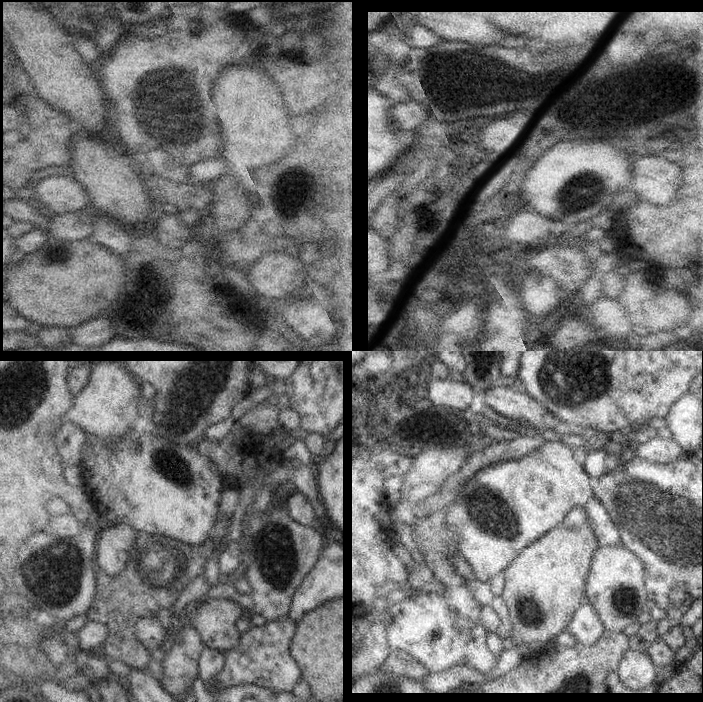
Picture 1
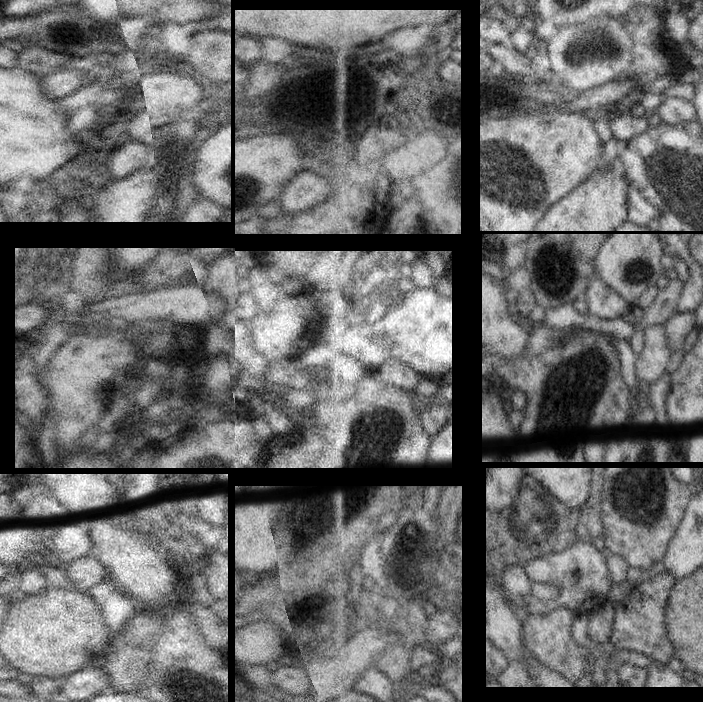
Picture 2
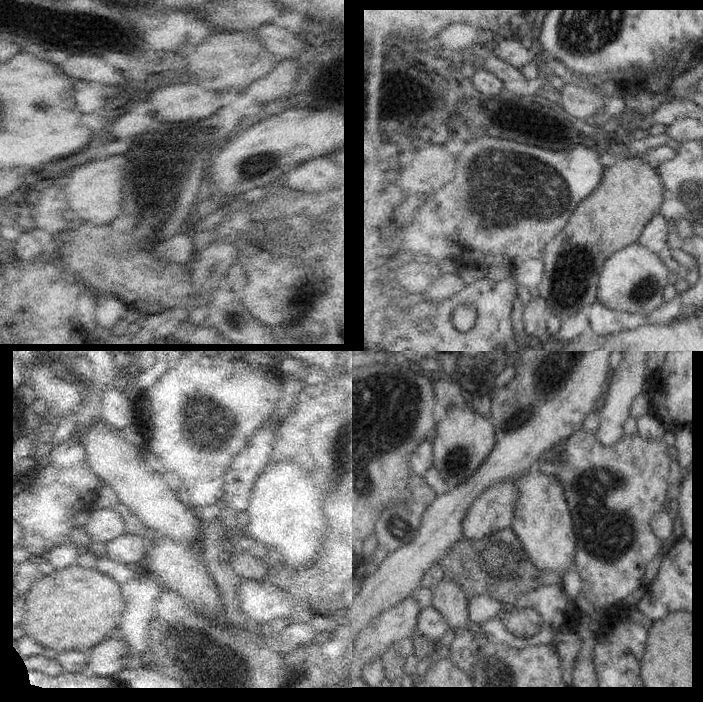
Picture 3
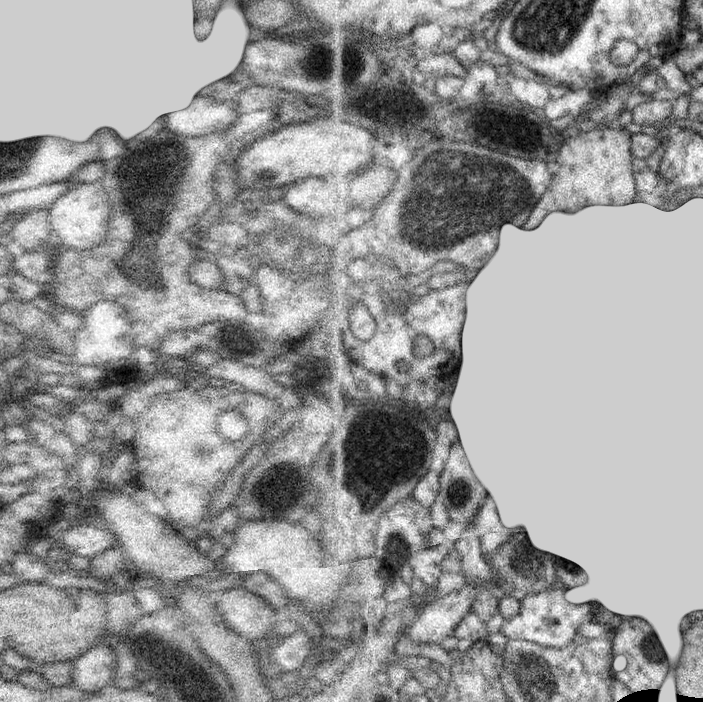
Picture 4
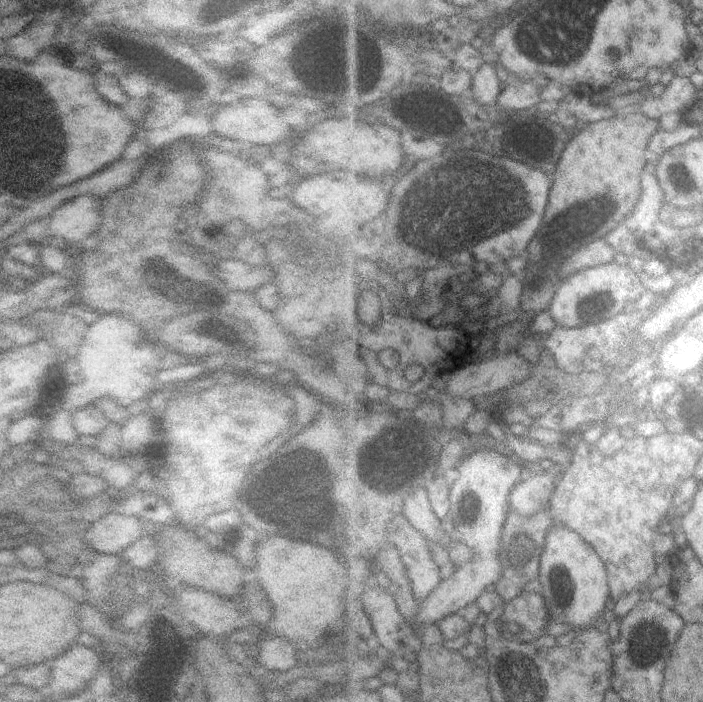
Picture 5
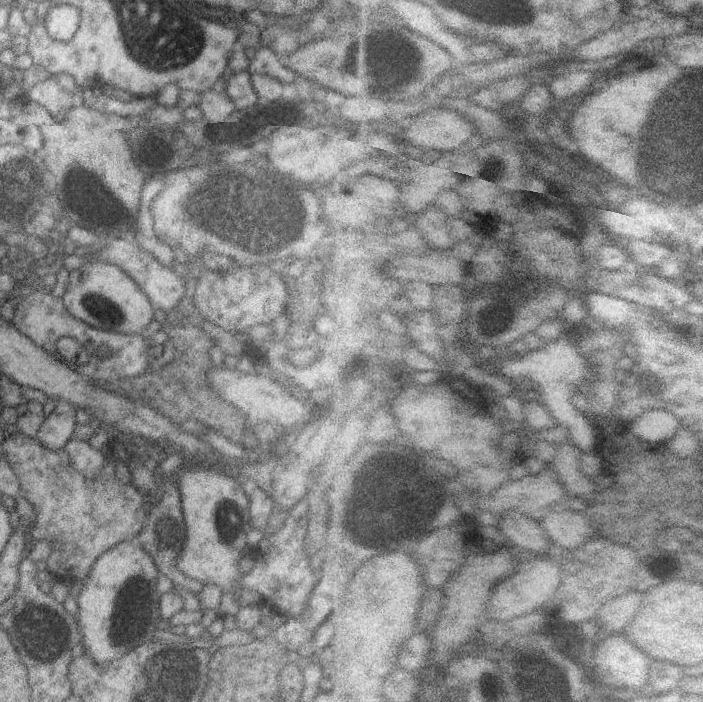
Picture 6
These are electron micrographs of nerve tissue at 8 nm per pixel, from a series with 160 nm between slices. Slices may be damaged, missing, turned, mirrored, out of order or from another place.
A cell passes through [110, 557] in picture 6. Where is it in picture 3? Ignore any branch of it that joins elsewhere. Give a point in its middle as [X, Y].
[543, 521]

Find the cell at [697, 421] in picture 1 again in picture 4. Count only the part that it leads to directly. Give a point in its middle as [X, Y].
[689, 162]

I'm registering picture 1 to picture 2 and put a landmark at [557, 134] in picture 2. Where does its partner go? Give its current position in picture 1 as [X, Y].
[537, 471]

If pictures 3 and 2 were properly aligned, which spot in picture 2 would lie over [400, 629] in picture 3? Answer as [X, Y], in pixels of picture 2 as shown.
[404, 635]

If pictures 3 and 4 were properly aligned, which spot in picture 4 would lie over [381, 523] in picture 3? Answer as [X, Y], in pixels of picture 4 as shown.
[385, 544]

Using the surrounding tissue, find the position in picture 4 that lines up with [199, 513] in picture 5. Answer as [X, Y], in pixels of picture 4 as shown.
[184, 517]

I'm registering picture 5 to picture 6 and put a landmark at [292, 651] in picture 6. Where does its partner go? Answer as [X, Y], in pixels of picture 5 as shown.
[398, 653]

